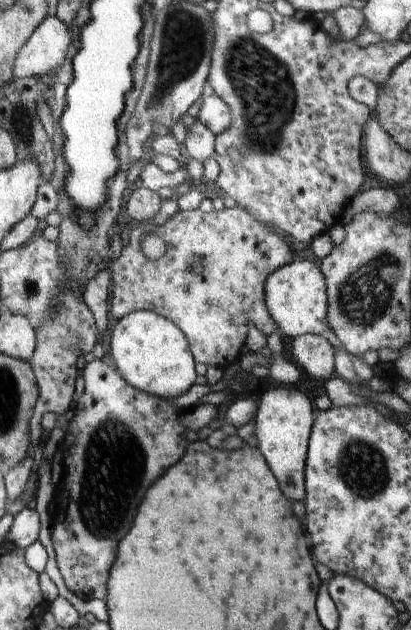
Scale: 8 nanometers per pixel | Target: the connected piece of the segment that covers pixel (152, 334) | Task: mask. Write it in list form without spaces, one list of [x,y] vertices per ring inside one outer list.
[[[133,311],[112,326],[110,354],[115,369],[134,389],[162,399],[185,394],[196,382],[195,361],[186,336],[170,320],[153,311]]]

